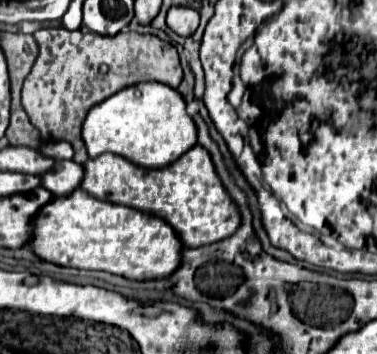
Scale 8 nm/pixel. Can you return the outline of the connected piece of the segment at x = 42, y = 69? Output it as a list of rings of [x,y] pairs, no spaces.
[[[42,28],[32,36],[40,52],[32,72],[24,80],[22,106],[30,122],[38,128],[42,142],[70,142],[74,148],[74,162],[78,164],[88,160],[86,146],[80,138],[80,128],[92,106],[122,88],[140,82],[160,82],[170,88],[178,88],[182,82],[182,68],[176,48],[152,34],[120,32],[106,38],[84,28],[74,32],[66,28]]]

